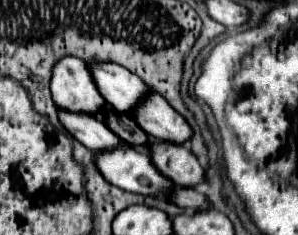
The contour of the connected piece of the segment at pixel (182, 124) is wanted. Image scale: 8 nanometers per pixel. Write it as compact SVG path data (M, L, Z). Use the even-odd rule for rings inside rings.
M159 93L149 95L149 99L135 109L133 119L147 135L155 137L155 141L183 145L193 137L191 125Z

